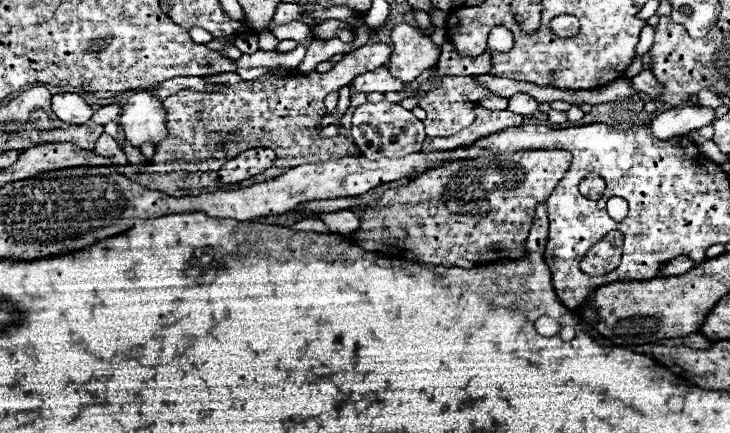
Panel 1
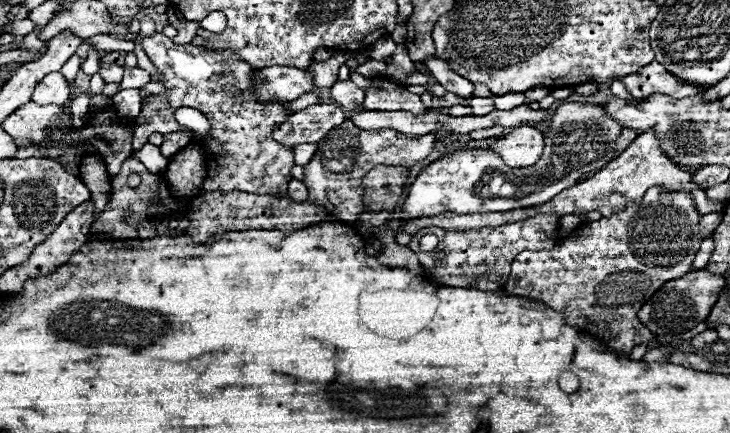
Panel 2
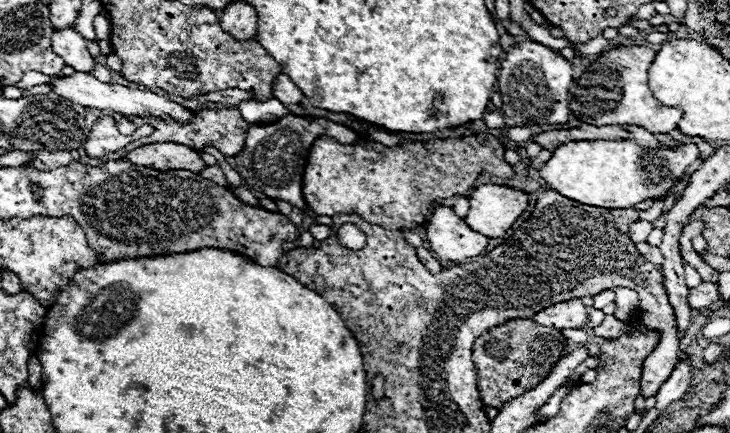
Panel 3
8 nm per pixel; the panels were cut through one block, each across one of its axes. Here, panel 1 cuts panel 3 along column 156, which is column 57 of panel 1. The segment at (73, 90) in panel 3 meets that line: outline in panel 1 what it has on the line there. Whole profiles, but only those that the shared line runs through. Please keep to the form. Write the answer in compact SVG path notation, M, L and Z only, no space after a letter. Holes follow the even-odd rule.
M80 94L52 96L52 110L66 124L86 124L94 114L94 110L84 102Z

